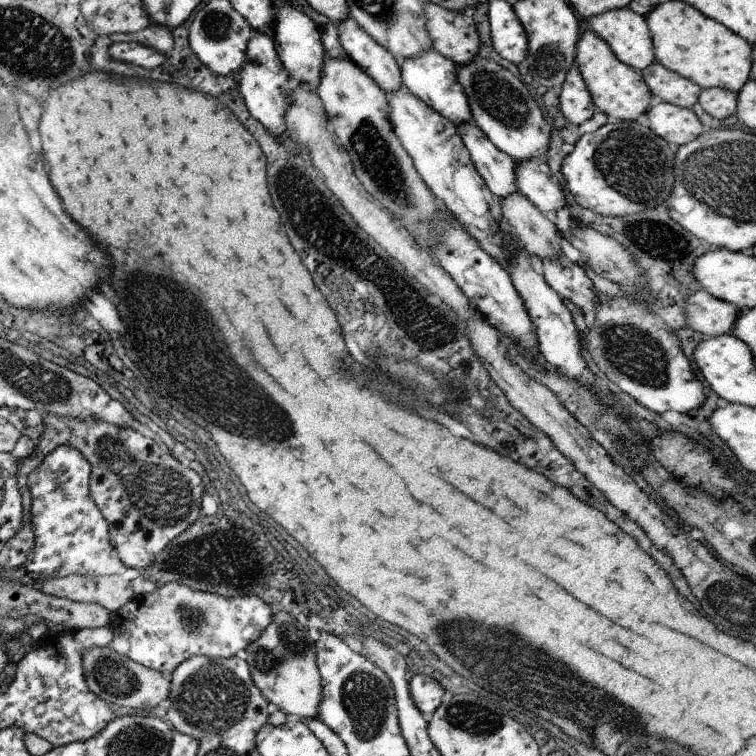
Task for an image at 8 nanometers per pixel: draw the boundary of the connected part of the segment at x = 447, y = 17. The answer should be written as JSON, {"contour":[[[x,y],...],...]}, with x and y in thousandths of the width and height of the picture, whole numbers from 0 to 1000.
{"contour":[[[561,4],[563,40],[579,71],[604,85],[622,85],[634,75],[635,48],[623,19],[598,16],[577,5]]]}

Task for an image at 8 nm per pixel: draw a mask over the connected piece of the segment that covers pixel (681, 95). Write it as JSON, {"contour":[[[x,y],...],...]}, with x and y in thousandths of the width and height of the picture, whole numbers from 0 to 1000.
{"contour":[[[862,82],[848,97],[857,119],[862,126],[876,130],[877,135],[902,143],[915,143],[923,135],[929,116],[897,95],[884,93],[873,82]]]}

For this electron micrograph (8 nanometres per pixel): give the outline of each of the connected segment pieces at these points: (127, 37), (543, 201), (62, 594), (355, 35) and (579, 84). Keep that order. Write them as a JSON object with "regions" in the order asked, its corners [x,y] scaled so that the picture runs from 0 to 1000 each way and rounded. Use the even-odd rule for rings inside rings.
{"regions":[[[[202,30],[183,42],[151,42],[151,45],[143,45],[143,50],[149,57],[185,56],[214,71],[220,70],[220,74],[225,71],[230,60],[225,38]]],[[[704,209],[683,216],[685,254],[692,257],[718,282],[729,284],[749,274],[746,253],[741,238],[730,233],[726,217],[716,209]]],[[[91,759],[85,765],[63,763],[48,772],[62,787],[106,798],[127,798],[146,810],[169,799],[180,787],[172,770],[160,761],[103,762]]],[[[458,24],[444,34],[447,53],[460,77],[479,95],[484,95],[509,123],[524,122],[536,114],[525,79],[484,40],[479,40],[468,24]]],[[[762,85],[751,93],[738,124],[742,148],[757,164],[767,165],[788,148],[783,127]]]]}

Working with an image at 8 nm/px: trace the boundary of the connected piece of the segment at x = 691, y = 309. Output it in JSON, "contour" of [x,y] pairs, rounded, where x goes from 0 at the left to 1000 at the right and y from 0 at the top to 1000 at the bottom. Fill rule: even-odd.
{"contour":[[[931,382],[919,386],[907,397],[907,426],[915,437],[934,447],[968,439],[974,429],[976,407],[942,392]]]}

